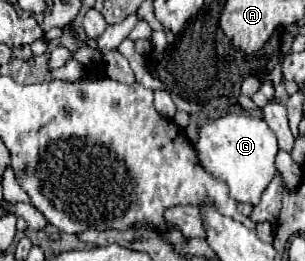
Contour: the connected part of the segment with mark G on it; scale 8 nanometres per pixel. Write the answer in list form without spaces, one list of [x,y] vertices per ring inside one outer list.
[[[224,115],[198,129],[198,143],[194,145],[200,165],[214,175],[218,181],[228,185],[228,193],[238,203],[258,205],[264,189],[272,181],[276,167],[274,159],[278,153],[278,143],[274,131],[260,117],[246,115]]]

